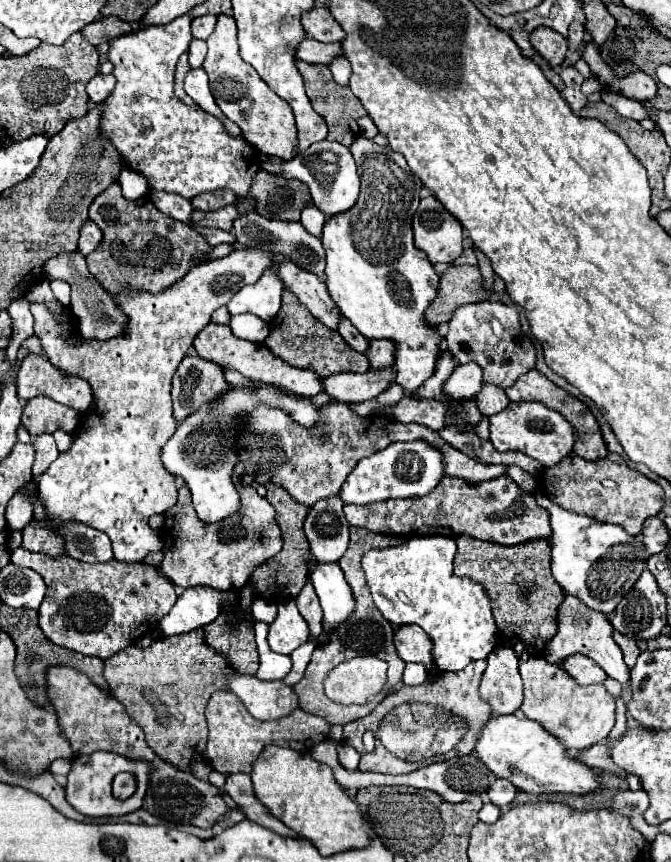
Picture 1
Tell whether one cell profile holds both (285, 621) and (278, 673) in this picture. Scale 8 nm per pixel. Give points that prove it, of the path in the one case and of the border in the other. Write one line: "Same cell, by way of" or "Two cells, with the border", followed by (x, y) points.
Two cells, with the border (270, 625), (270, 629), (268, 632), (268, 646), (270, 646), (270, 650), (278, 654), (290, 655)

